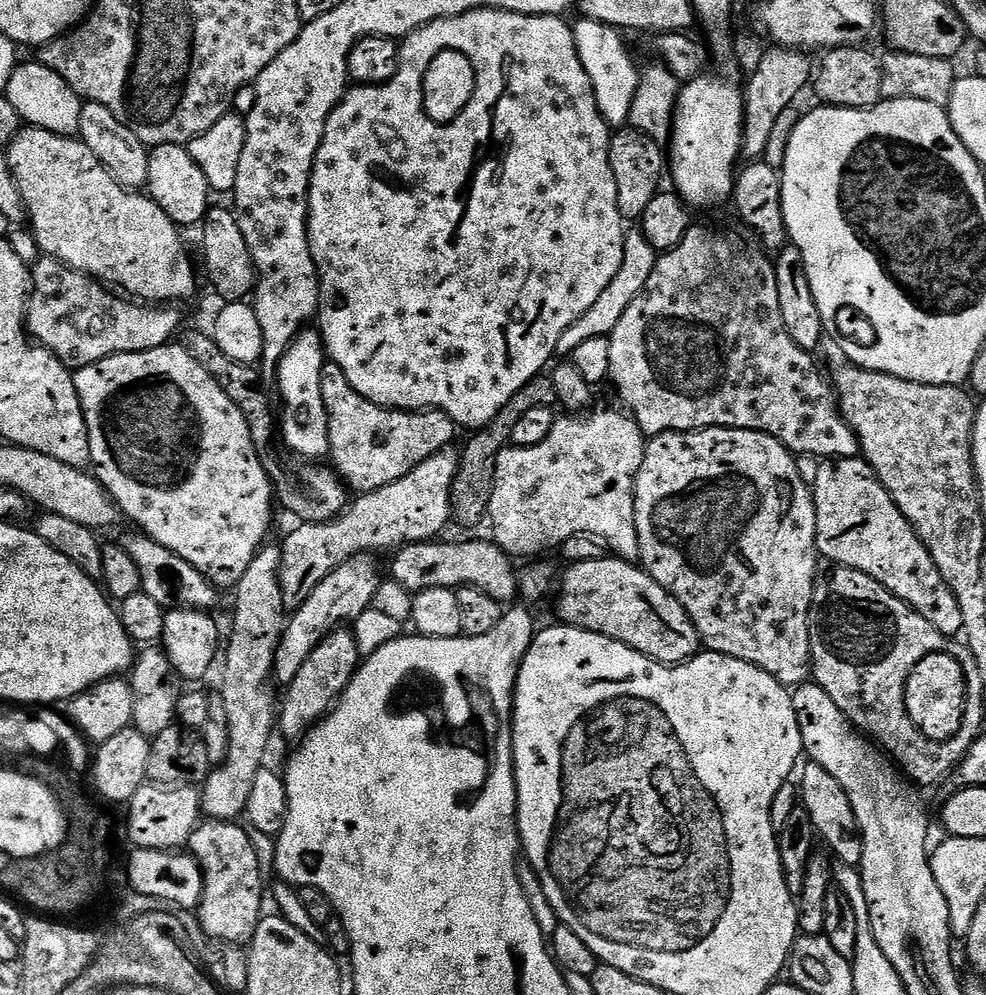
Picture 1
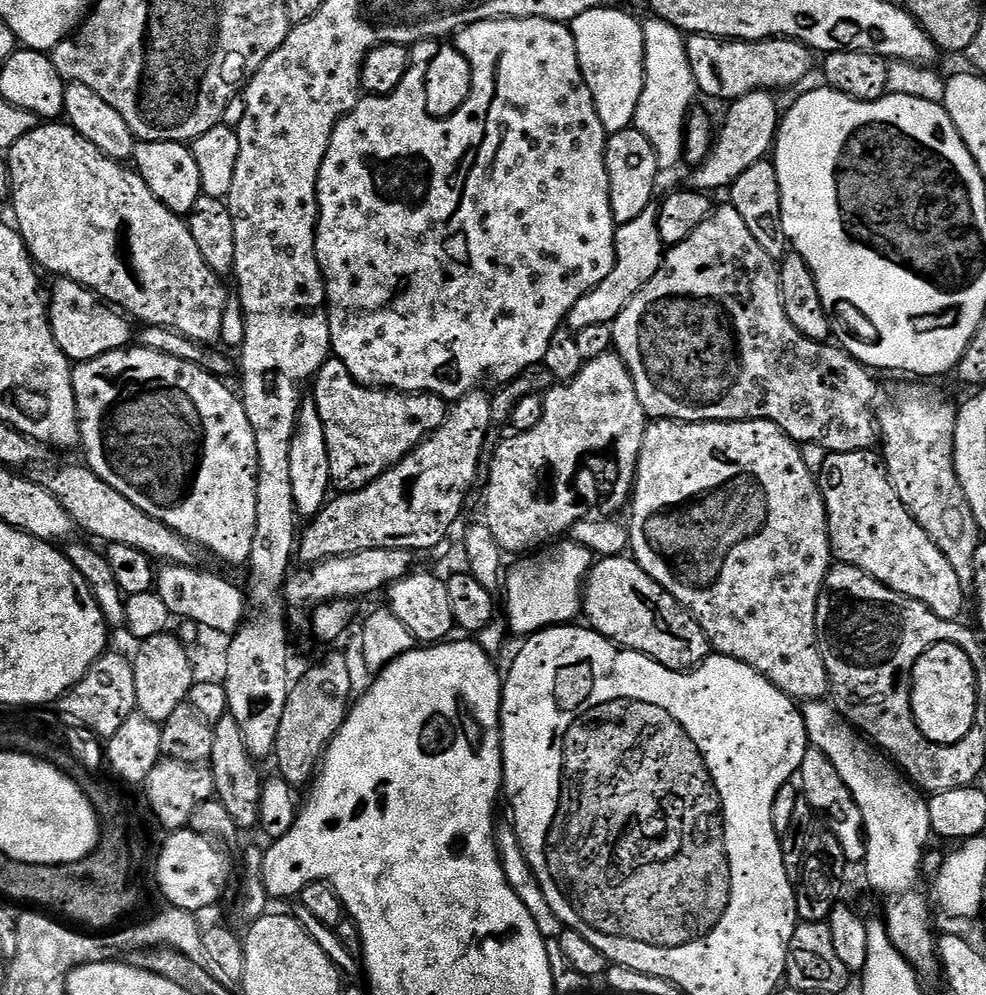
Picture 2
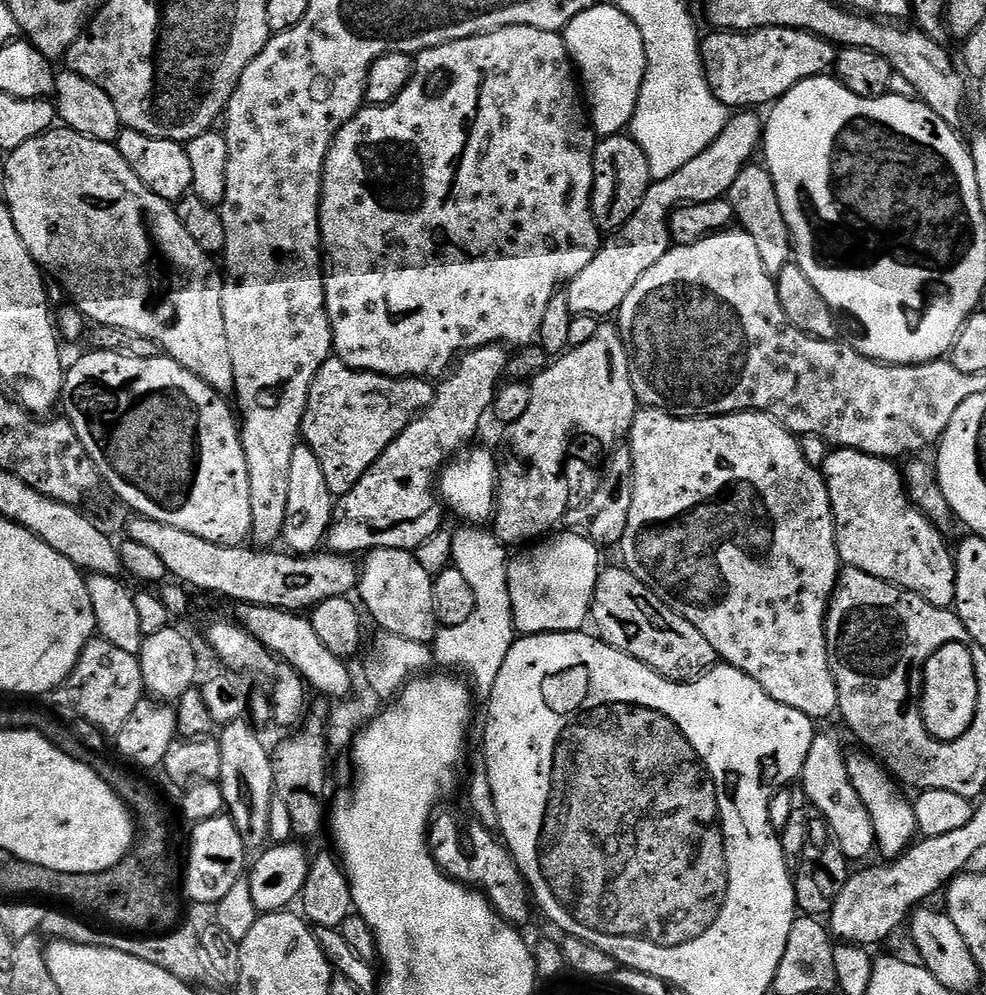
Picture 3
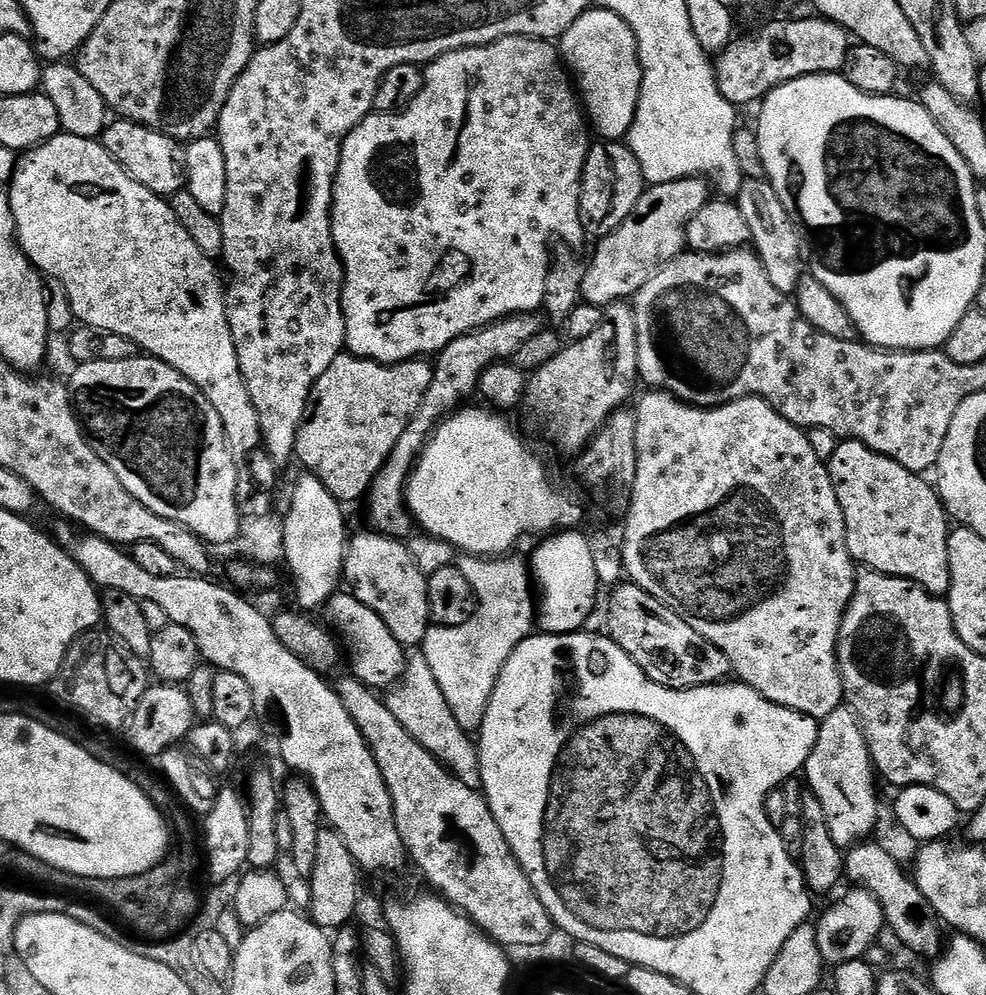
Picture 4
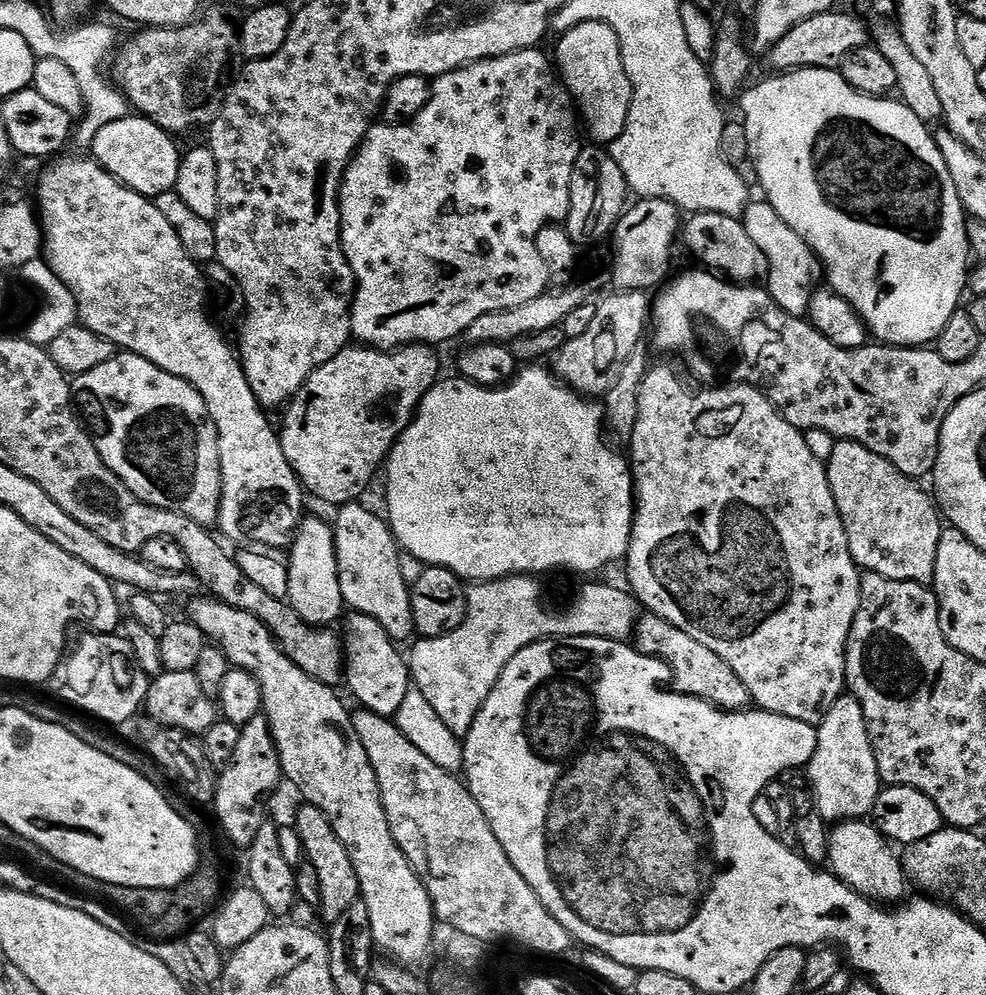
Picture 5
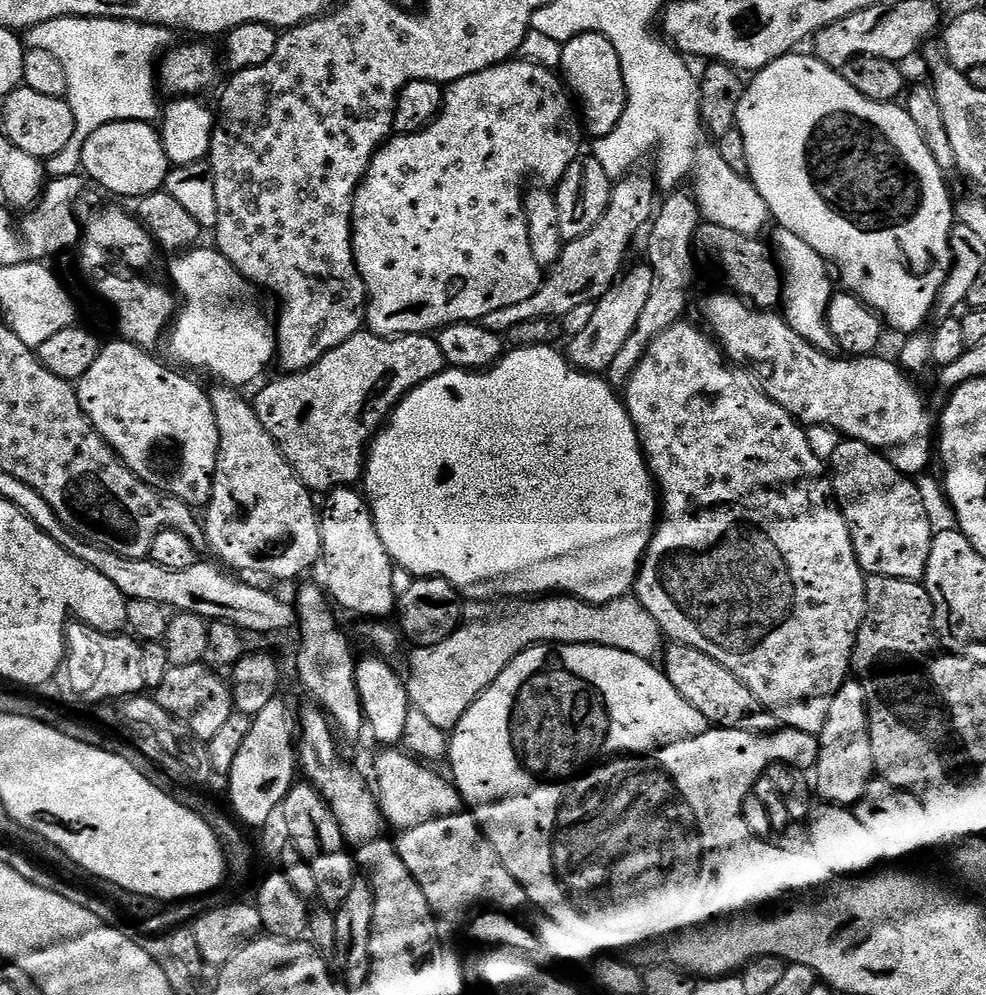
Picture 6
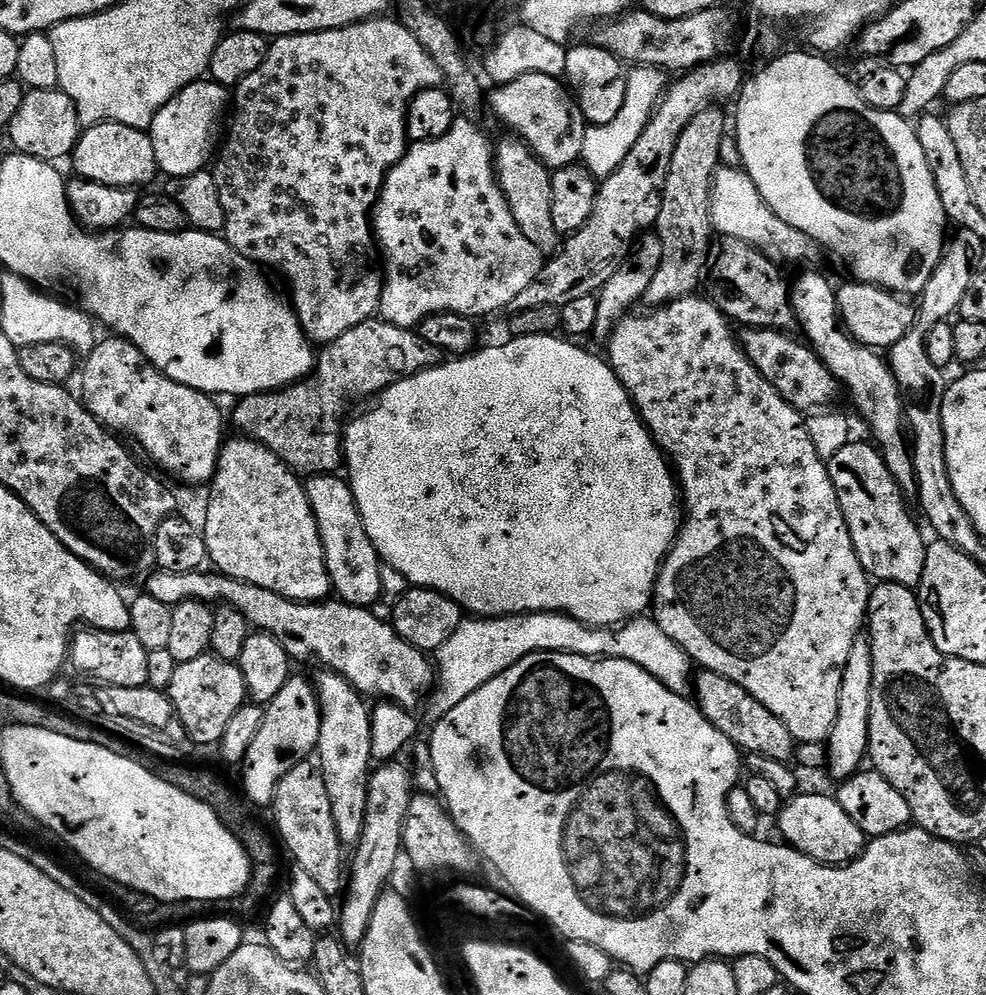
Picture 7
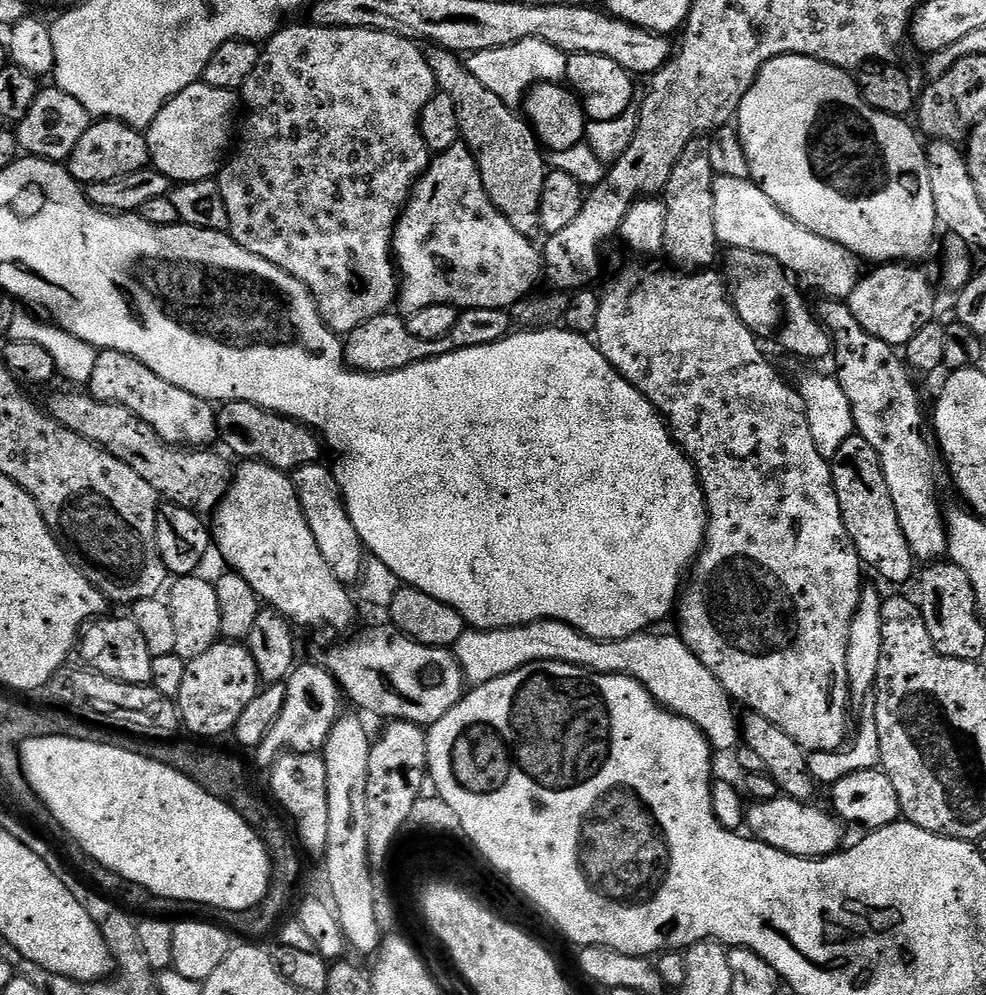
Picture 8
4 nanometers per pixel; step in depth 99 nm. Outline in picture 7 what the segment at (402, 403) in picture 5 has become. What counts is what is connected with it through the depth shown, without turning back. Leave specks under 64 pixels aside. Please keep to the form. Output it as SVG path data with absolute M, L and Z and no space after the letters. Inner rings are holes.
M373 318L354 326L354 330L346 330L342 338L327 345L319 353L312 375L300 383L289 384L288 387L275 392L259 392L239 397L235 401L236 409L233 410L232 416L230 412L230 424L240 431L237 433L243 434L247 439L256 440L274 454L278 454L280 461L301 477L332 474L339 469L336 467L341 467L342 464L342 425L349 415L347 412L352 400L371 401L386 391L391 384L396 384L407 376L414 376L426 368L434 368L441 360L440 348L430 346L430 342L426 342L426 338L422 338L419 331L399 328L383 318Z

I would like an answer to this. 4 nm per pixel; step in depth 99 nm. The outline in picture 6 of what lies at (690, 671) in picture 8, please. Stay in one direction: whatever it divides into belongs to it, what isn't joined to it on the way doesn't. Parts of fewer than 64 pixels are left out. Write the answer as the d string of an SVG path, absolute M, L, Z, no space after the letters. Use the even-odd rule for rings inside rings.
M567 594L472 602L465 607L464 619L450 638L429 648L417 647L409 658L406 683L411 707L423 713L431 725L451 733L494 678L535 644L601 644L655 661L666 637L654 622L654 614L632 594L605 604L588 604Z

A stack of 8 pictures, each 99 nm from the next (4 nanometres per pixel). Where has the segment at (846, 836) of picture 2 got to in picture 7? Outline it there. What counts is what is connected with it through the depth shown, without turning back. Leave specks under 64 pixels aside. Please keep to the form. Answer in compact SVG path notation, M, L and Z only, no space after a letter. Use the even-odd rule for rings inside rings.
M861 634L850 649L850 658L842 670L842 690L838 694L838 718L834 730L826 741L826 769L836 782L843 782L861 771L868 755L868 719L870 718L870 694L874 682L872 647L867 635Z

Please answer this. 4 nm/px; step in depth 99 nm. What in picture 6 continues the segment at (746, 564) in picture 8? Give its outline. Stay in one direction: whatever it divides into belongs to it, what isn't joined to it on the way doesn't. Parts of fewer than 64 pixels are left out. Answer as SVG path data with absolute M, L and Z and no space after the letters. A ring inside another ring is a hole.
M688 323L671 324L666 330L662 330L662 334L658 334L658 338L654 338L654 342L650 342L650 350L646 350L642 362L638 362L638 368L634 370L630 382L622 390L624 406L628 409L632 424L640 436L640 446L644 449L644 458L648 461L648 471L651 472L653 481L658 489L658 504L662 509L662 515L659 517L656 531L652 533L652 541L649 542L648 549L644 552L644 561L640 564L640 573L636 575L634 595L637 600L642 602L642 606L646 606L646 610L650 610L650 614L654 614L654 622L658 622L661 632L664 633L669 641L694 646L694 650L702 650L702 654L710 654L710 658L714 658L714 662L722 662L722 666L726 666L726 670L730 670L730 674L742 678L742 682L746 682L746 686L750 686L750 694L754 694L754 698L758 698L760 705L767 712L772 713L774 719L783 727L818 734L826 726L830 702L834 698L834 694L838 694L838 690L850 676L852 651L856 645L856 635L864 621L864 607L866 606L864 581L866 573L860 569L860 563L854 554L850 530L844 521L844 513L840 511L834 499L832 485L829 477L826 475L825 461L819 460L815 456L814 450L810 450L810 442L806 442L806 431L800 421L794 419L786 410L782 410L782 406L778 406L760 389L760 385L754 379L751 371L729 363L719 343L703 327L700 327L701 329L695 328L694 325Z

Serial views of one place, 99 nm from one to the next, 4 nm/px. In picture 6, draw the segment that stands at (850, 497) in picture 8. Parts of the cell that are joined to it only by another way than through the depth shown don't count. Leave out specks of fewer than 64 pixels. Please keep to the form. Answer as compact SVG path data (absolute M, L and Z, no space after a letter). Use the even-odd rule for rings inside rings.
M841 439L838 450L834 450L830 461L830 483L834 499L850 530L854 554L860 569L868 576L885 576L903 580L923 581L926 562L930 558L930 546L934 535L924 496L916 489L917 481L898 471L880 452L857 440Z

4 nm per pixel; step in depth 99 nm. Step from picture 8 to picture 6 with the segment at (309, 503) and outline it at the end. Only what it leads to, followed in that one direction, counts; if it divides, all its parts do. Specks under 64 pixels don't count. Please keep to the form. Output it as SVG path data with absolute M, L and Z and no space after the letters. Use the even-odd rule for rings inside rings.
M355 487L333 488L322 500L322 515L320 522L320 551L322 553L322 568L324 564L323 587L333 601L336 600L348 612L357 612L360 618L371 618L380 622L398 608L398 597L393 587L393 563L386 546L382 546L382 538L378 538L378 526L372 517L372 507L367 499Z

